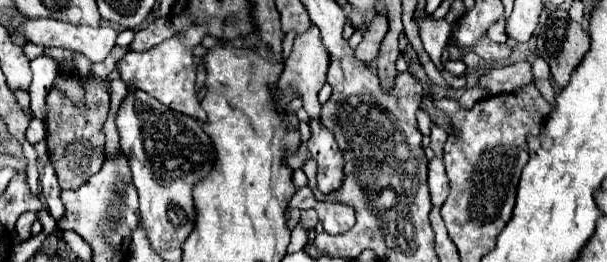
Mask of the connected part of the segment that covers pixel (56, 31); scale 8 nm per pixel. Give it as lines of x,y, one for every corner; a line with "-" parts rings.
39,18
23,22
25,38
39,46
59,46
67,50
77,50
85,54
91,62
103,62
109,52
115,48
115,40
119,30
101,20
97,28
93,26
77,26
61,20

